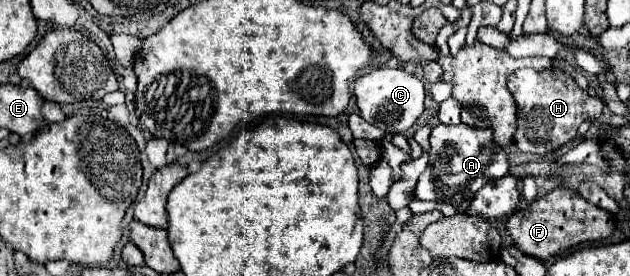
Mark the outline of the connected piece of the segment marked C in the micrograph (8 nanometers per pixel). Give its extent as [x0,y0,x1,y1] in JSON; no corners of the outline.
[355,67,425,133]

